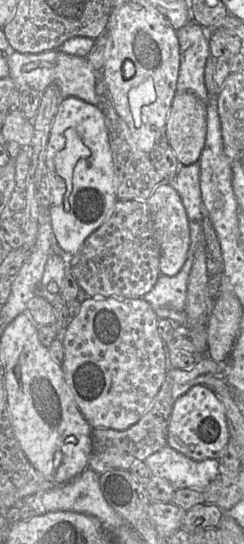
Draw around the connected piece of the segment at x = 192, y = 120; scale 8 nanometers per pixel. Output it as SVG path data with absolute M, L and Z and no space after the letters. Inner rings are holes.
M191 92L176 93L164 136L182 165L199 161L206 136L206 104Z

